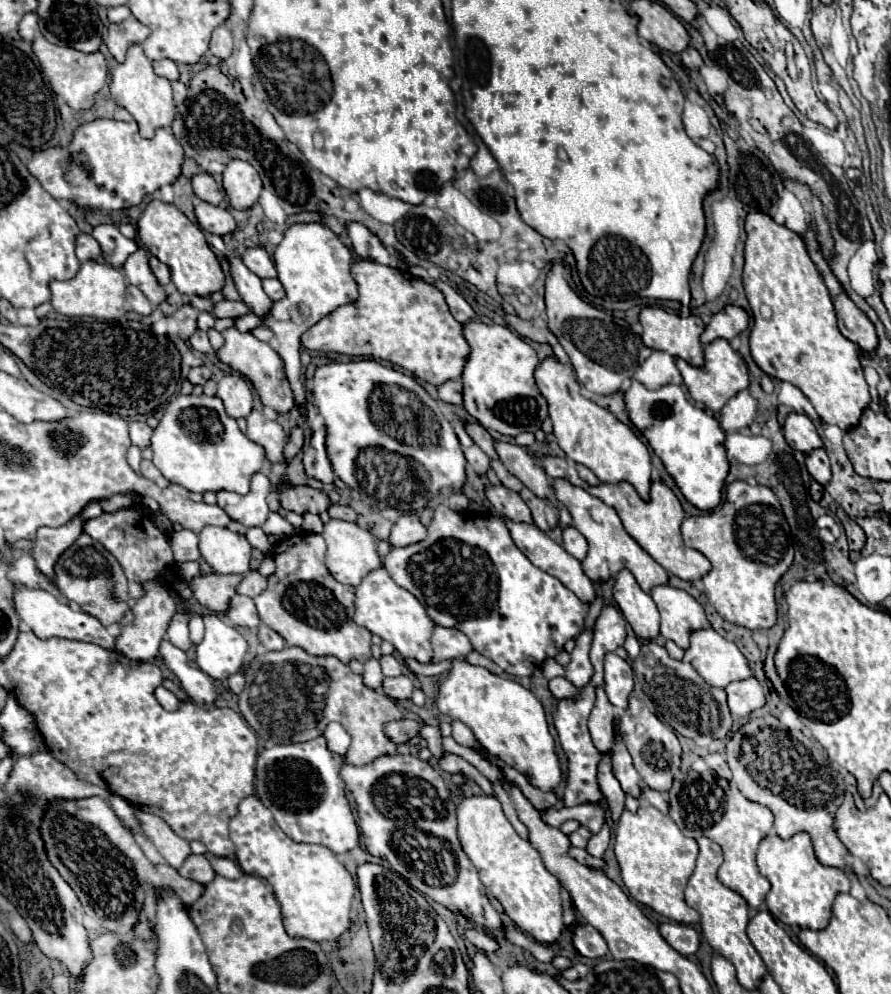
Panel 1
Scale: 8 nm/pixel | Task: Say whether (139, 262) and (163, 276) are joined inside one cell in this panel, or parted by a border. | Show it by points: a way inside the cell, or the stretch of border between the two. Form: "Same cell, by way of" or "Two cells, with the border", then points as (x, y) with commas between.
Two cells, with the border (150, 254), (149, 267), (151, 267), (153, 275), (155, 275), (157, 281), (159, 281), (161, 285), (164, 285), (168, 288)

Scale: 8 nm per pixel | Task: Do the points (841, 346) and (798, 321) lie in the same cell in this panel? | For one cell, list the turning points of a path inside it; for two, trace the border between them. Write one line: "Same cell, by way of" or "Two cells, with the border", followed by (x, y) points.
Same cell, by way of (825, 342), (815, 325)

